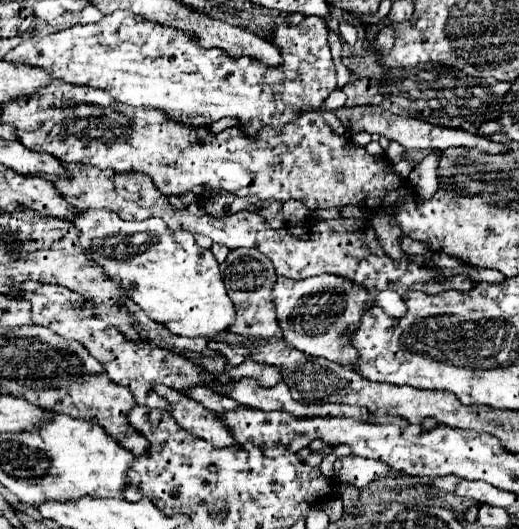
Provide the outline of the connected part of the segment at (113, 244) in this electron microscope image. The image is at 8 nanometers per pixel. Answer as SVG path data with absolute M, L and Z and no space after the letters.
M85 210L73 218L73 226L79 230L81 248L89 254L89 258L93 258L93 262L97 262L97 266L105 270L105 278L113 280L125 296L129 296L141 310L145 310L149 320L165 326L171 334L209 338L227 330L233 322L235 308L219 276L219 264L213 258L211 250L205 250L195 242L193 234L171 234L161 218L125 222L109 210Z

